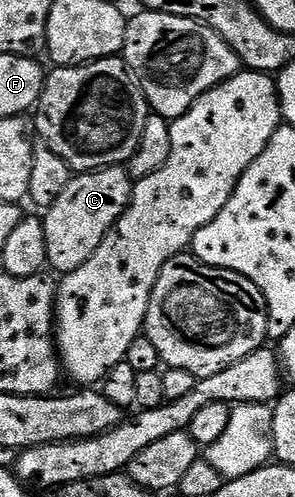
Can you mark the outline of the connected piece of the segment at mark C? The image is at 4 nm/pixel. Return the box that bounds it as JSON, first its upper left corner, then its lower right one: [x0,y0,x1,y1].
[43,166,134,273]

